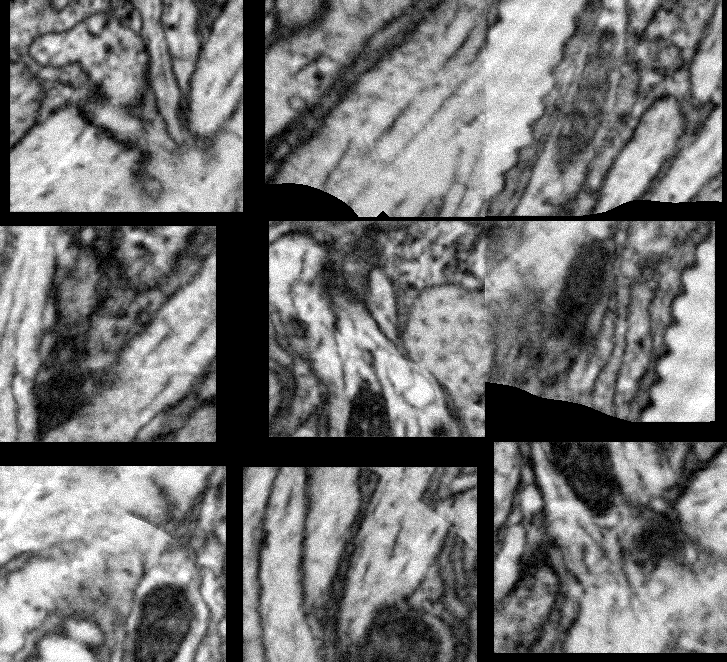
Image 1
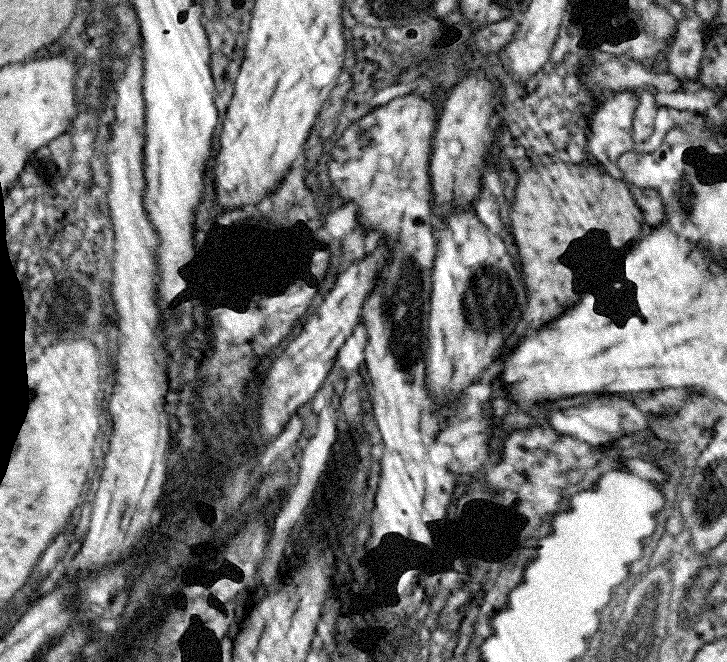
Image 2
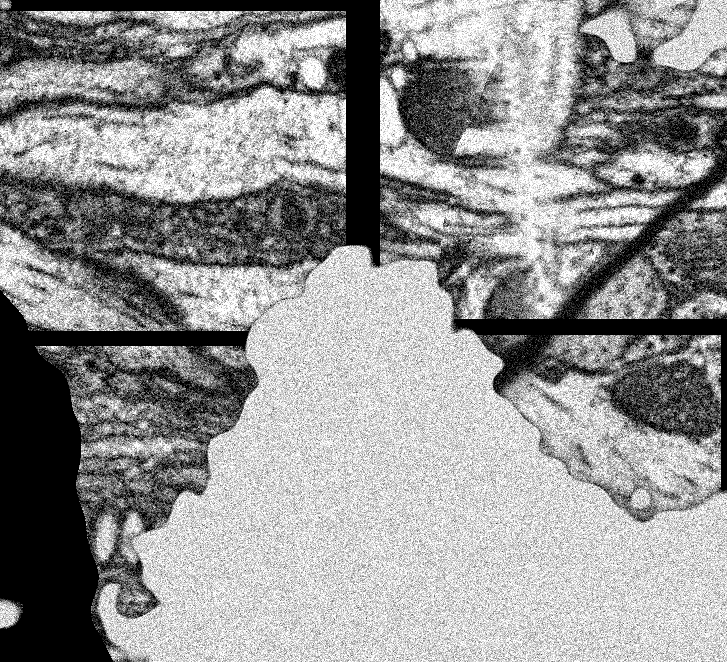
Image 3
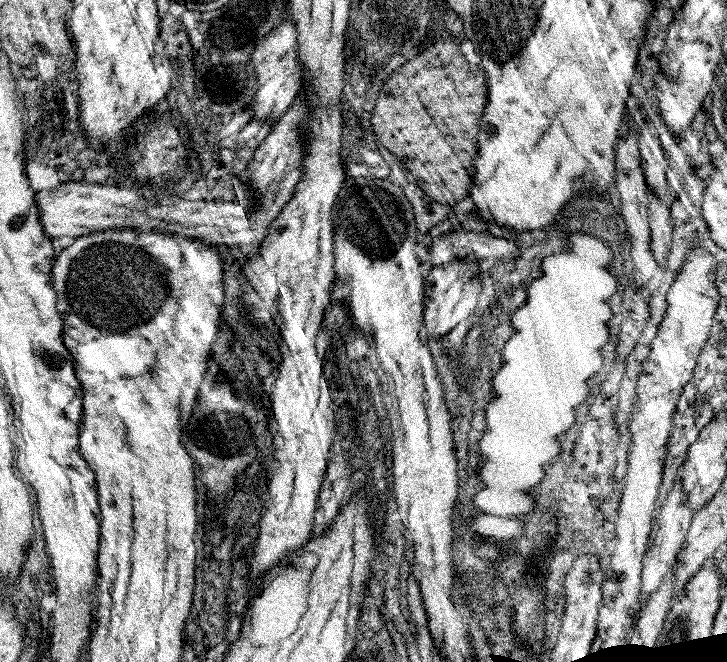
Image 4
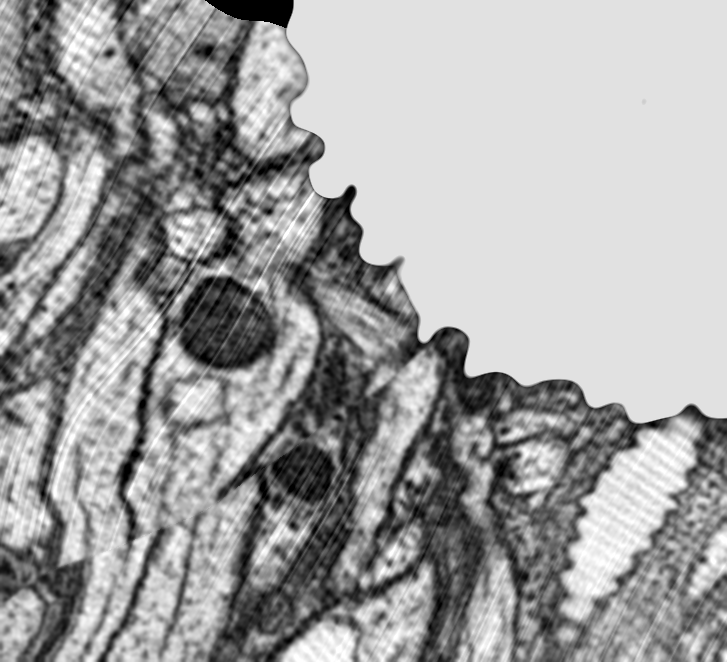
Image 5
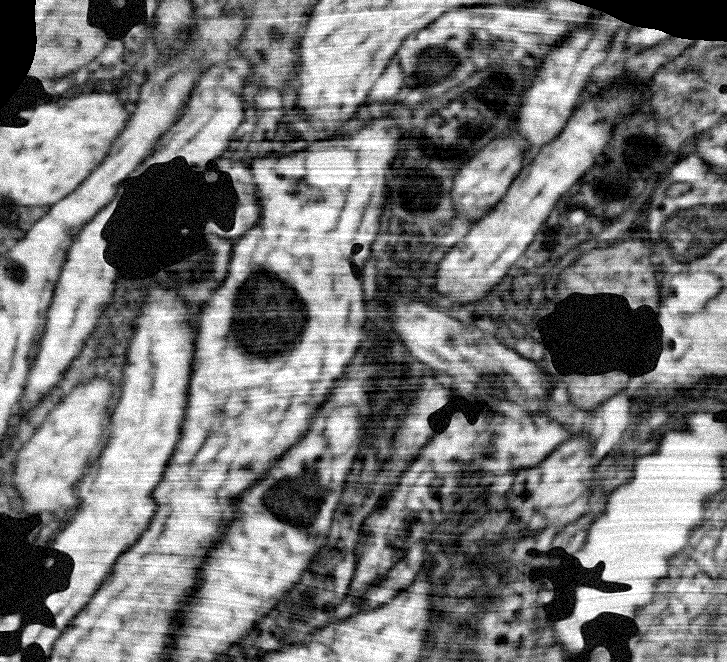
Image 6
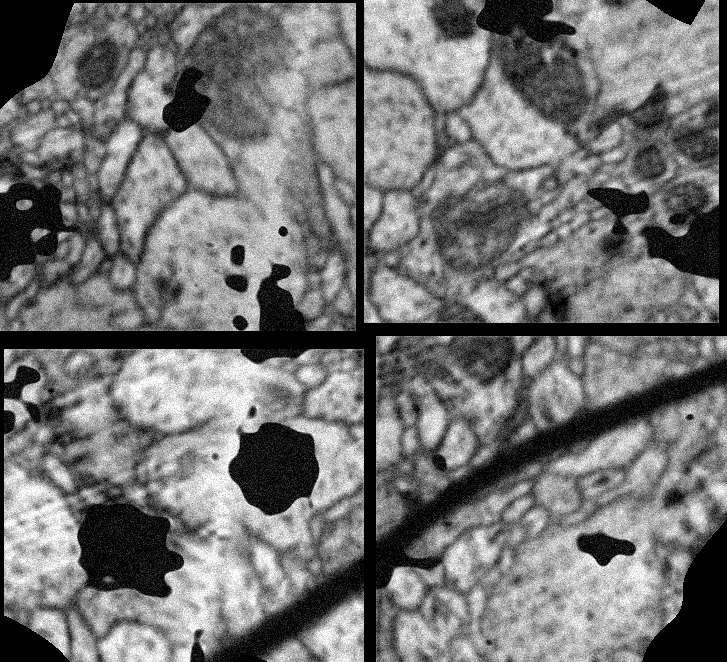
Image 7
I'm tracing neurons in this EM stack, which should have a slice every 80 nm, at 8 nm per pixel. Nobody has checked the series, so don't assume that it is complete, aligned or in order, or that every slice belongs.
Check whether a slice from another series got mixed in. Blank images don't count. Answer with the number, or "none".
7

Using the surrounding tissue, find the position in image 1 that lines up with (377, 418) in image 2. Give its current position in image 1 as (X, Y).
(570, 559)

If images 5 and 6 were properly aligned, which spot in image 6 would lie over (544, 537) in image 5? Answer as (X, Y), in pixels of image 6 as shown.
(527, 601)

